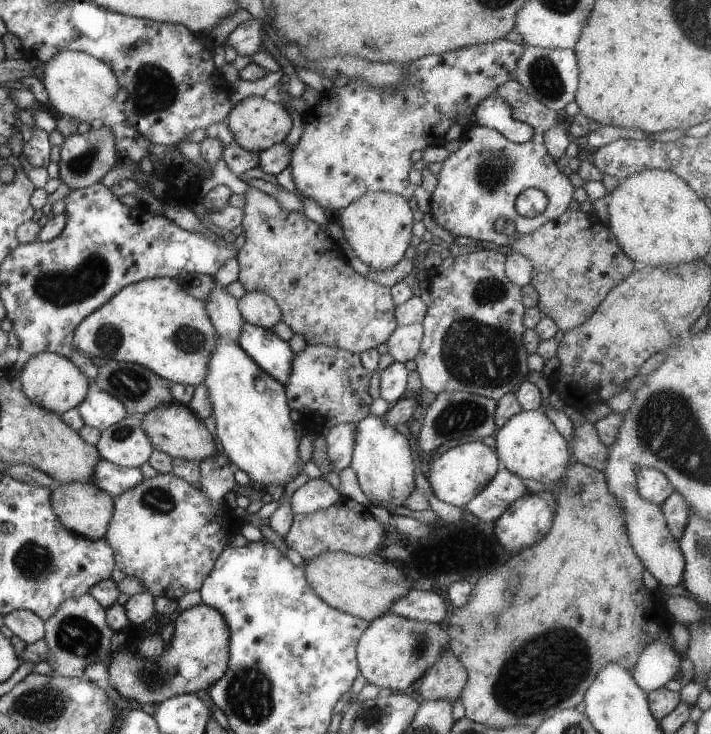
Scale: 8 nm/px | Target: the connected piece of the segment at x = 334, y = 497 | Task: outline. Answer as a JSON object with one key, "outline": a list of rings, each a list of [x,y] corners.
{"outline":[[[323,475],[298,488],[290,500],[290,505],[295,515],[308,515],[329,507],[341,498],[339,491]]]}

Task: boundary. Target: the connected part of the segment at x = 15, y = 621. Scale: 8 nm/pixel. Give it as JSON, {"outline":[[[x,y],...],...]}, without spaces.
{"outline":[[[26,609],[13,610],[8,615],[4,615],[3,624],[27,645],[45,638],[45,620]]]}

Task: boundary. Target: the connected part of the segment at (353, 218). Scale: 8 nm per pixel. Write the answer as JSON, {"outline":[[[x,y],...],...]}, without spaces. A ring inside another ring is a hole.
{"outline":[[[390,191],[367,192],[350,201],[350,204],[335,216],[343,228],[348,245],[355,250],[356,256],[364,264],[374,268],[374,271],[394,266],[409,246],[415,220],[408,202],[407,198]]]}

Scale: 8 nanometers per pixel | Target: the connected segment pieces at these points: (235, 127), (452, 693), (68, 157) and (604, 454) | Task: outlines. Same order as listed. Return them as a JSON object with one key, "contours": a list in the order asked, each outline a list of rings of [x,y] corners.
{"contours":[[[[249,96],[243,98],[228,113],[226,125],[234,135],[234,142],[244,150],[259,154],[276,143],[281,143],[292,128],[290,113],[284,104],[268,101],[265,97]]],[[[448,648],[420,679],[419,693],[424,701],[458,699],[466,684],[467,676],[466,667]]],[[[96,123],[82,128],[82,131],[76,135],[66,137],[61,144],[59,157],[59,178],[72,191],[98,183],[109,170],[114,168],[116,162],[115,138],[110,126]]],[[[586,421],[575,428],[573,458],[578,463],[604,472],[607,465],[609,448],[599,440],[596,427]]]]}

